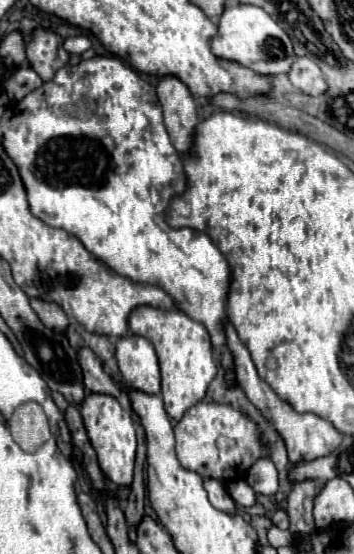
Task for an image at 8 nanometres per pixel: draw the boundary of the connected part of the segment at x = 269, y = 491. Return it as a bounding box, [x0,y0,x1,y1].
[245,457,279,495]

